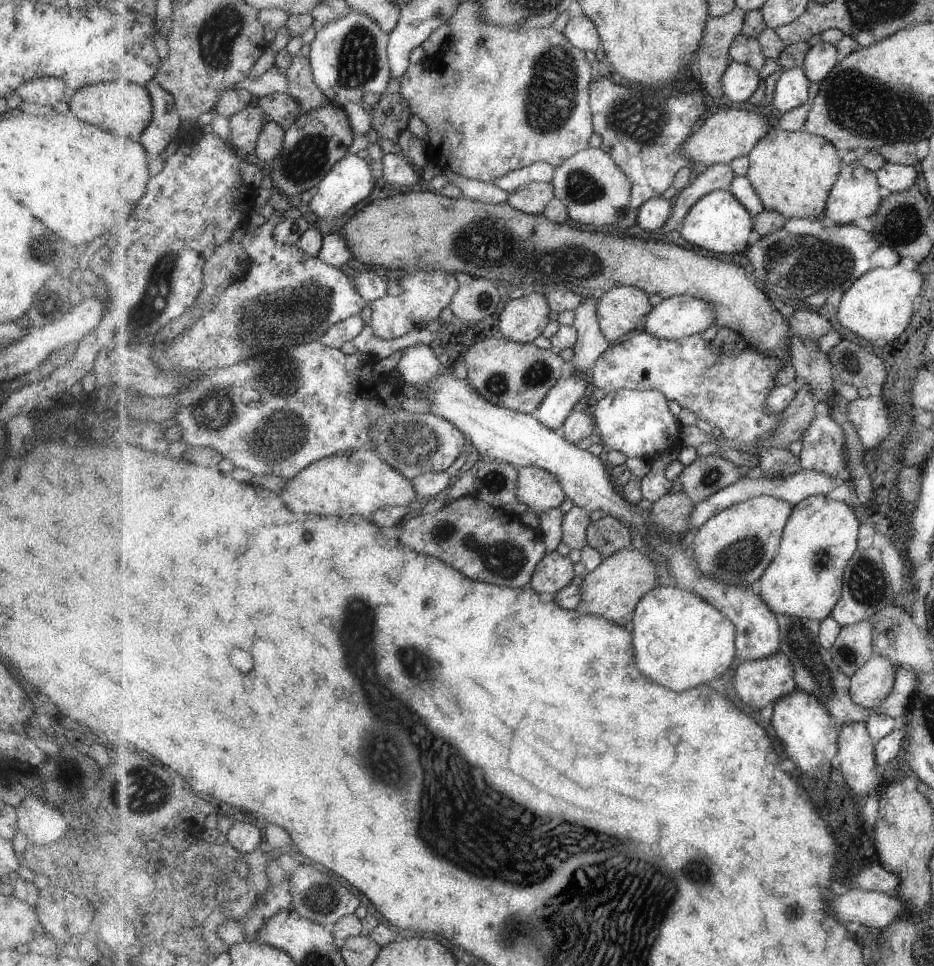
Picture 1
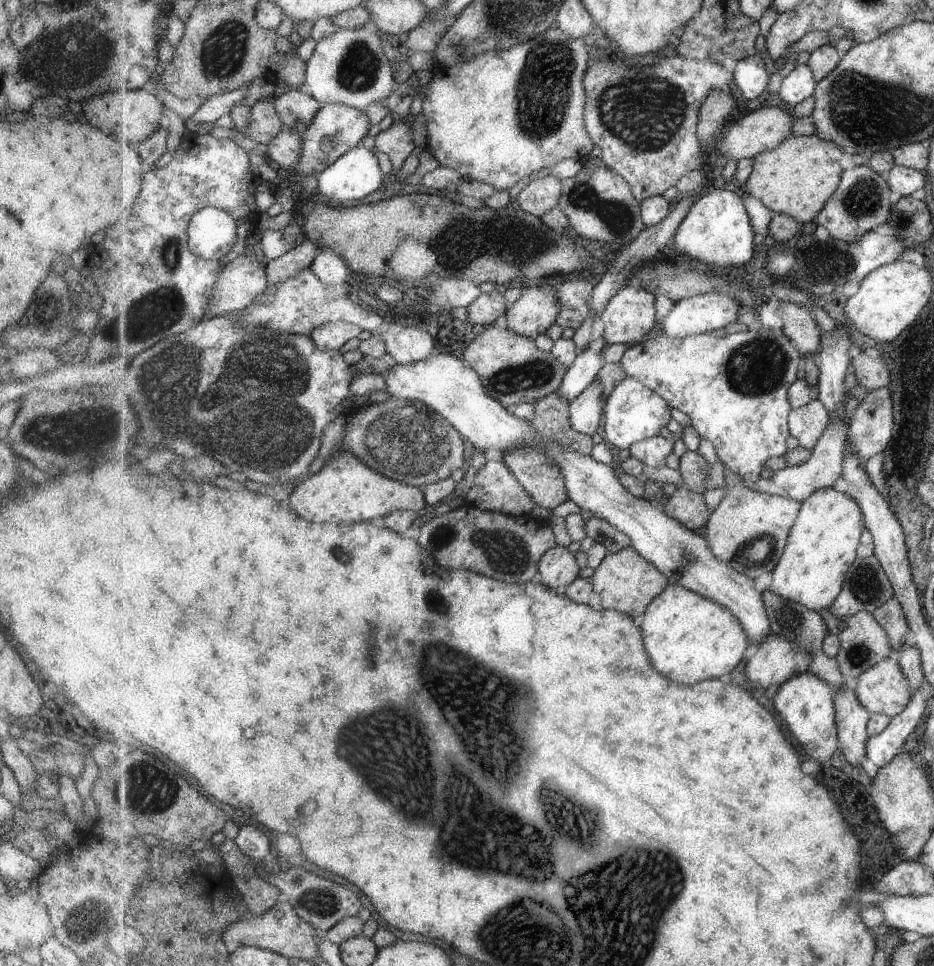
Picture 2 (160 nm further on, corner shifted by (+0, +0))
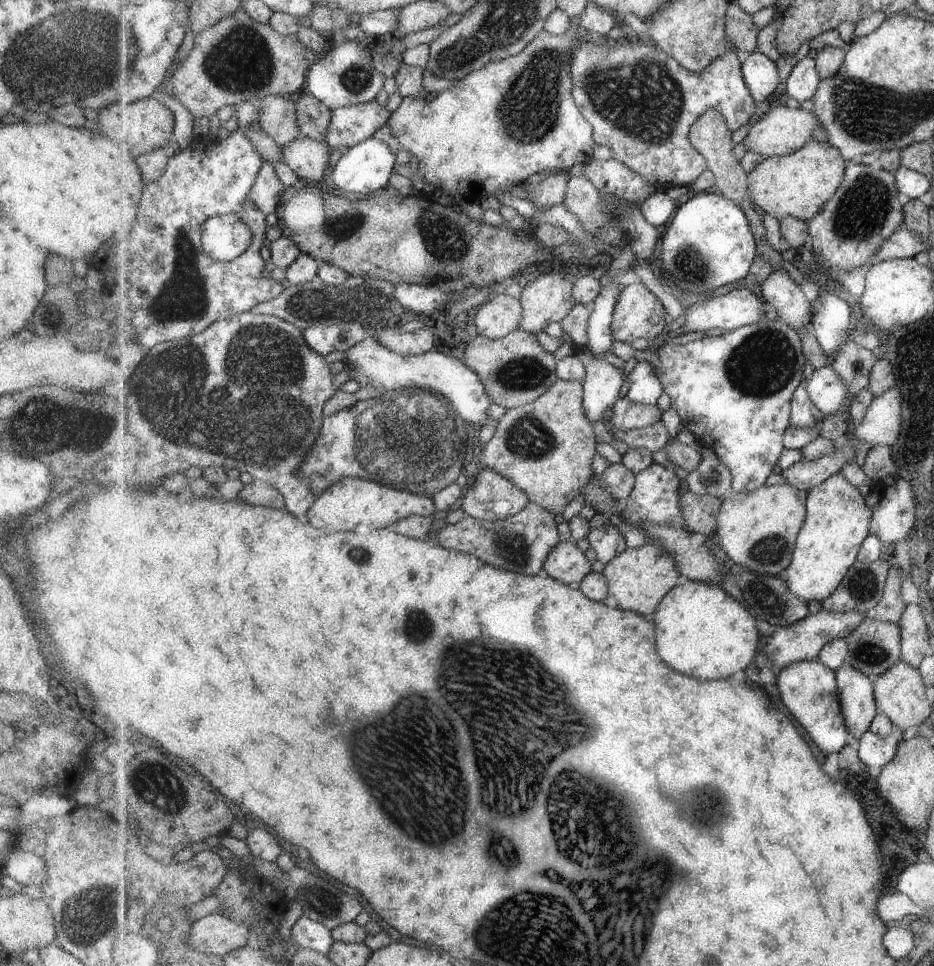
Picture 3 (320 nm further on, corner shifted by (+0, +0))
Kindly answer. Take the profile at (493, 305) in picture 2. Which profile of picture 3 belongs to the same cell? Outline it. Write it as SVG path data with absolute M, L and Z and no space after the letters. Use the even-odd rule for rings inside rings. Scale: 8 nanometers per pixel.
M498 294L492 297L488 305L479 306L472 313L472 322L486 336L492 339L502 339L520 328L524 313L524 306L520 298L507 294Z

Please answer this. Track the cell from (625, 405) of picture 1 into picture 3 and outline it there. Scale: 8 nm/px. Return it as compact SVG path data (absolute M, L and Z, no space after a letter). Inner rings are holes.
M642 360L628 374L625 395L633 402L644 405L657 404L664 386L658 372L647 361Z

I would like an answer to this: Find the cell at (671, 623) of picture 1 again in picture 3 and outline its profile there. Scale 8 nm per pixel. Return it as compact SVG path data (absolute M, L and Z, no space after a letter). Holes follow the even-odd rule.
M685 579L662 600L653 622L663 660L689 676L731 678L755 660L762 646L756 617L719 583Z

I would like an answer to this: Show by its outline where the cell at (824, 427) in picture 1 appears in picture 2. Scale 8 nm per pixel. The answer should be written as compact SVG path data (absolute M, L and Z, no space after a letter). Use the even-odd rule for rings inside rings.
M819 399L810 402L808 405L794 408L790 414L790 433L799 442L801 447L813 449L817 446L819 439L826 431L830 421L828 408Z

